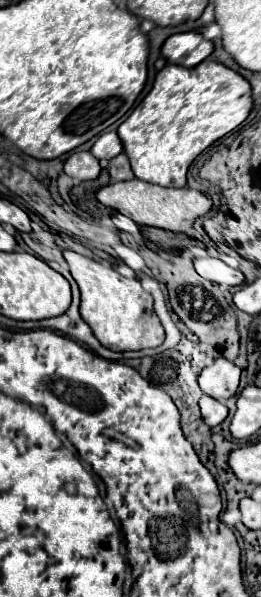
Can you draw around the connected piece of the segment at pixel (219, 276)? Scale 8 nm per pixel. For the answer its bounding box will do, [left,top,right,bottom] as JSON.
[194,257,244,285]

